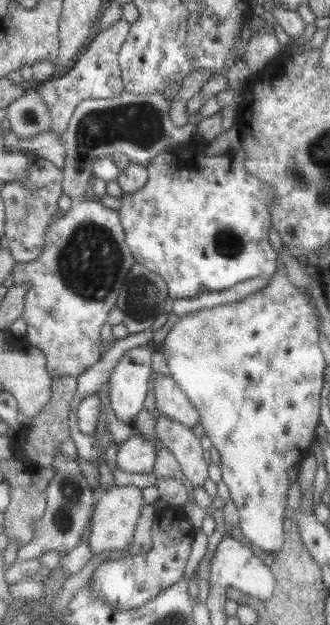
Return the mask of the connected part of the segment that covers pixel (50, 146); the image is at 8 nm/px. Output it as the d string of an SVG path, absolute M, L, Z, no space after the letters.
M52 130L30 139L20 139L18 147L23 151L30 149L36 152L62 169L66 165L67 147L64 143L64 137Z

